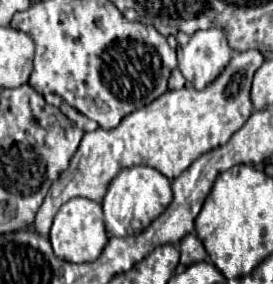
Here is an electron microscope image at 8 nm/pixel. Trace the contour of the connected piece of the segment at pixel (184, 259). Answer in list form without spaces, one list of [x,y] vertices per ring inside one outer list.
[[[189,233],[181,239],[179,251],[181,251],[181,263],[183,265],[193,265],[193,263],[199,263],[207,257],[207,253],[203,249],[203,243],[197,239],[195,233]]]

